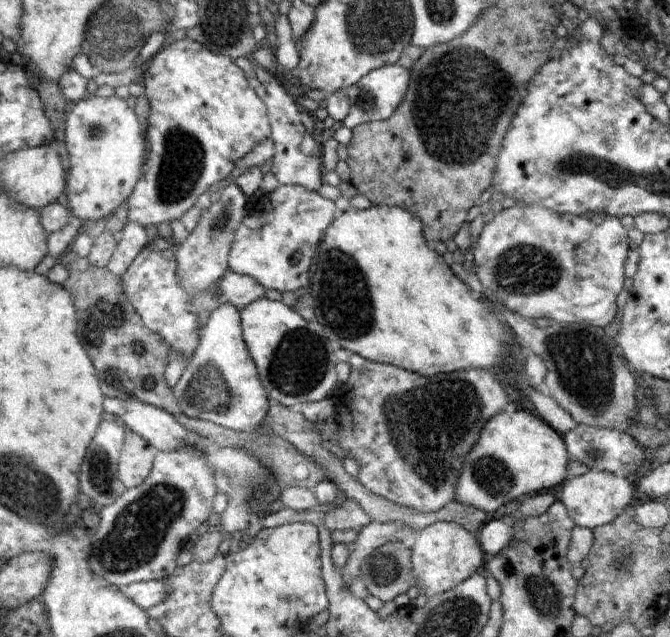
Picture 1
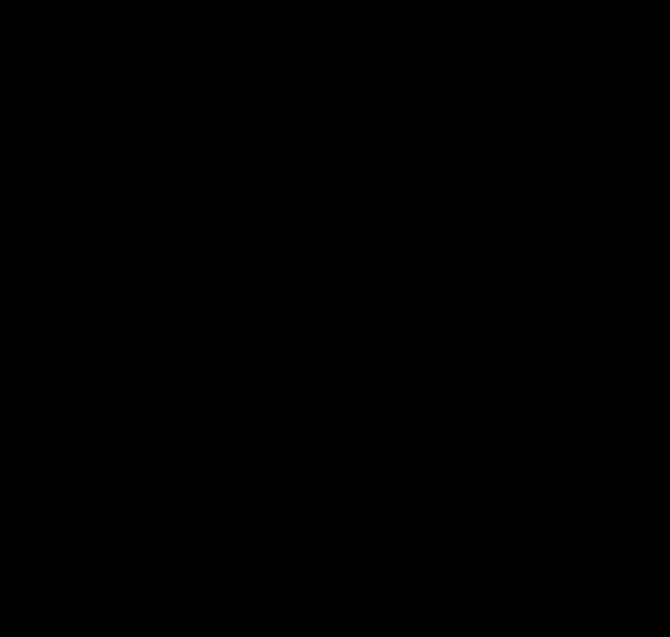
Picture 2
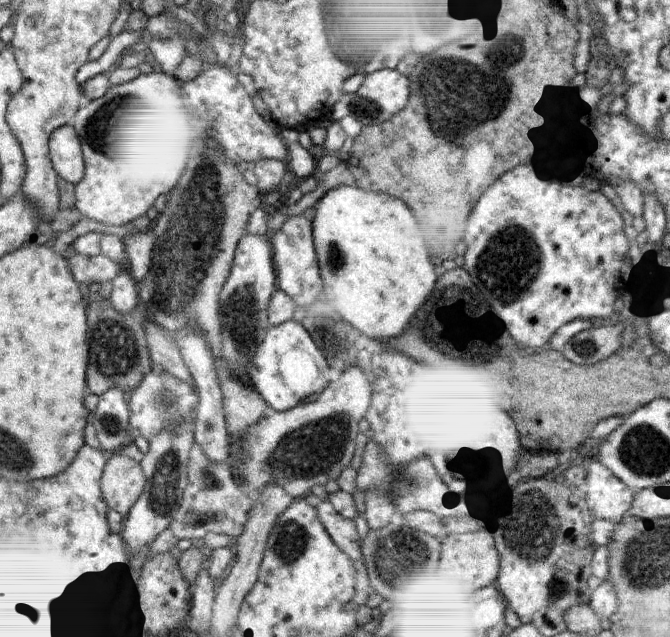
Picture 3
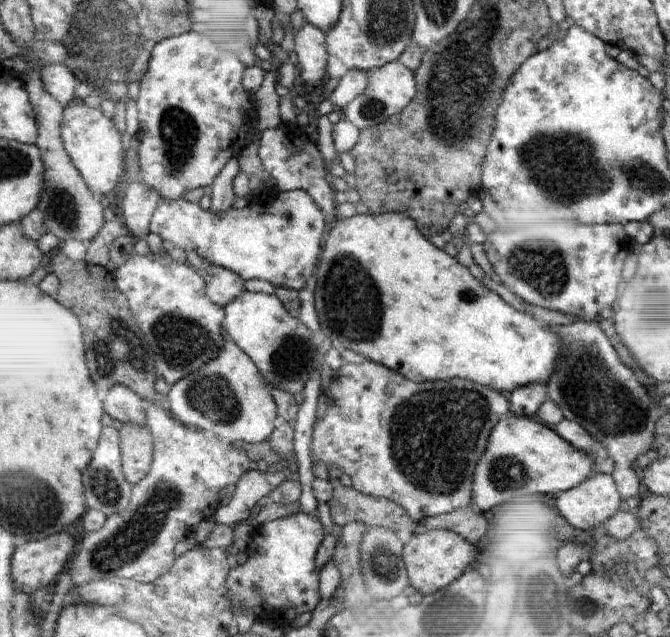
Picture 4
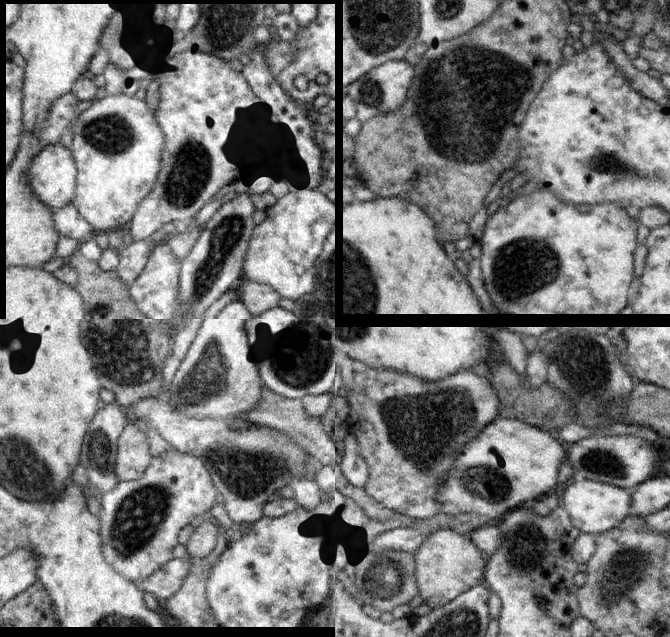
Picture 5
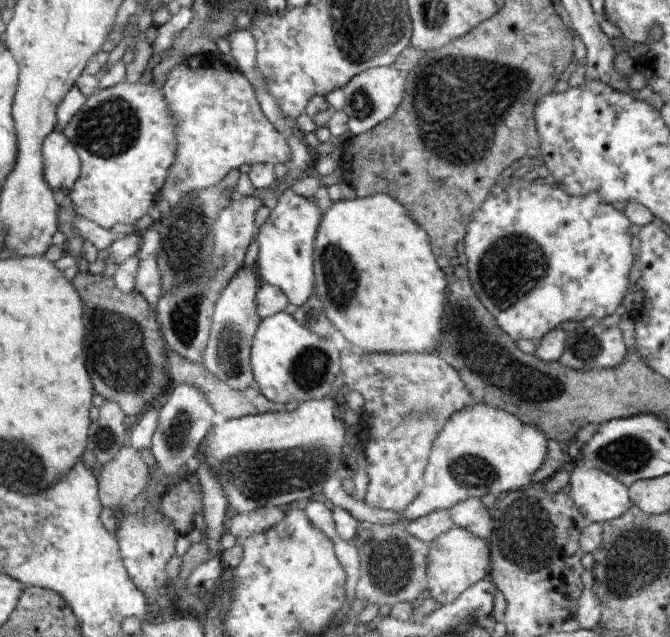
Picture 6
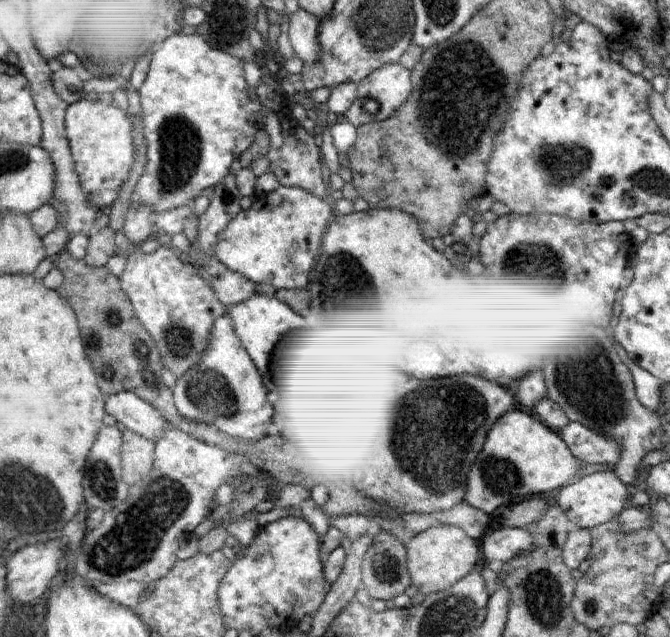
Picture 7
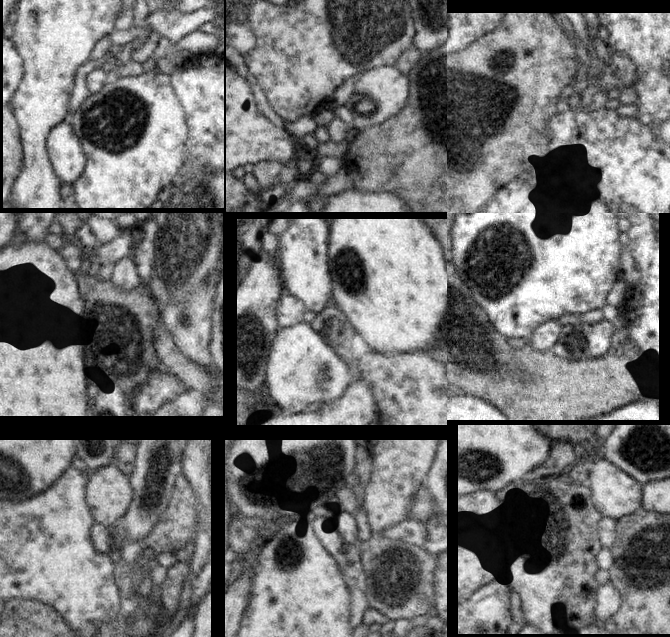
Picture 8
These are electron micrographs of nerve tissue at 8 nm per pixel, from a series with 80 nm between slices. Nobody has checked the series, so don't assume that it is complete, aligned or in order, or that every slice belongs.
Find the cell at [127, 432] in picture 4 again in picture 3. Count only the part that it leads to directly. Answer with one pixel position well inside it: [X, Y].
[123, 482]

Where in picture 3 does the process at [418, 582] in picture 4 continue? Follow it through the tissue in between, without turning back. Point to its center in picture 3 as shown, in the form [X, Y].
[469, 562]

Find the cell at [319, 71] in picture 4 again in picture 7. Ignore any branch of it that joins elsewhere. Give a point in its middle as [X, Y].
[303, 26]

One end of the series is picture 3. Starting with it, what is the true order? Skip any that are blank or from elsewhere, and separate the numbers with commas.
3, 8, 6, 5, 1, 7, 4

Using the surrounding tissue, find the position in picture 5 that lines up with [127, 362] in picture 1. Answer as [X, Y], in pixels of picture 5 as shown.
[126, 352]

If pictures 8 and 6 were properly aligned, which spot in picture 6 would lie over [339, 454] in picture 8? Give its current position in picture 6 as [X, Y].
[338, 439]

